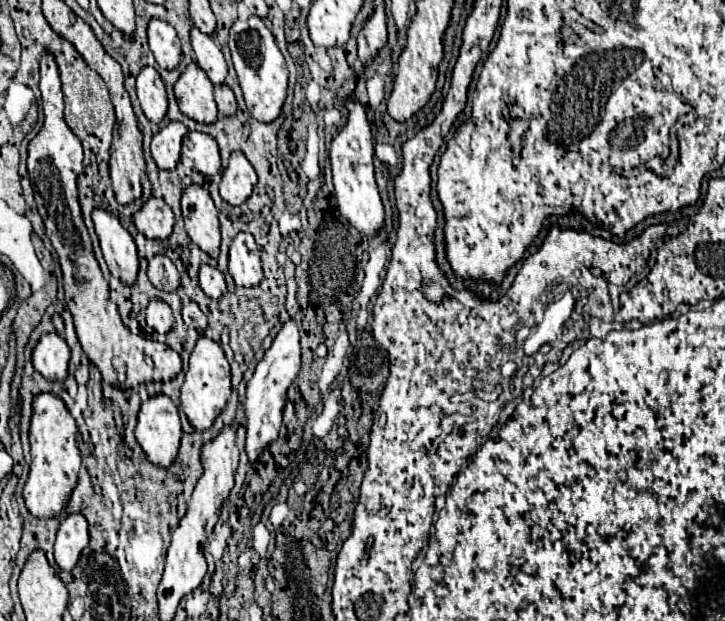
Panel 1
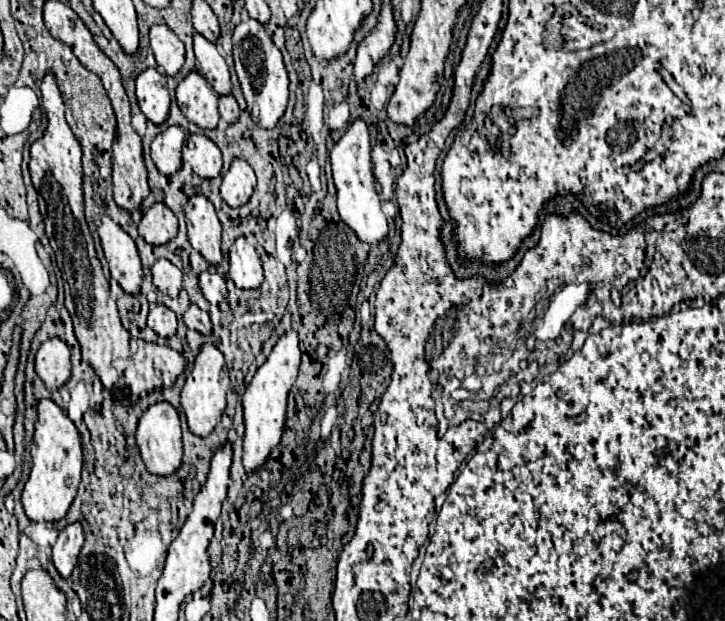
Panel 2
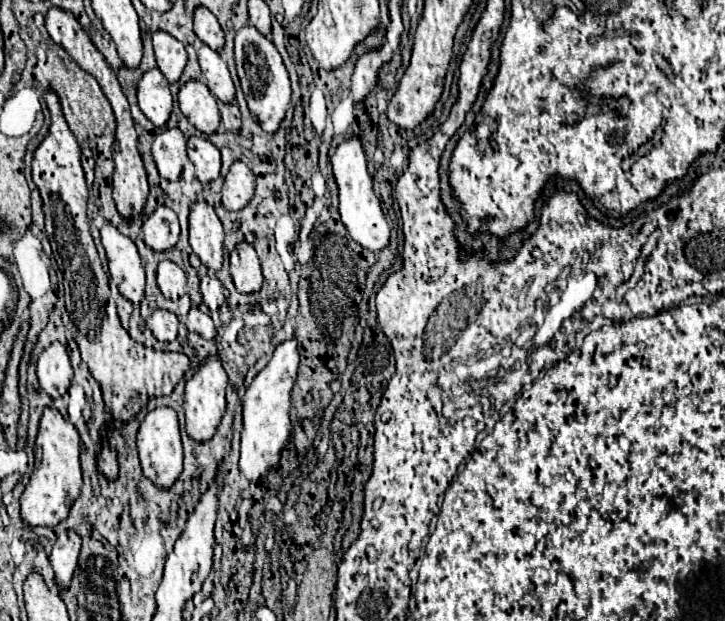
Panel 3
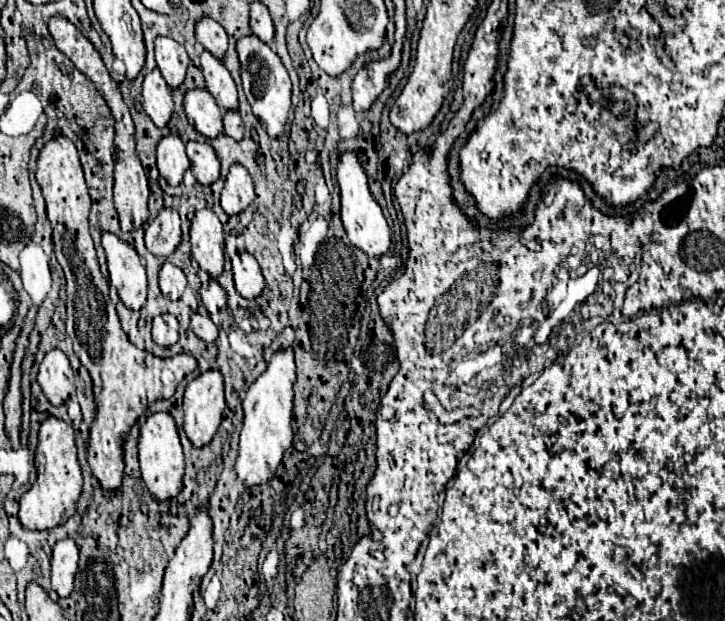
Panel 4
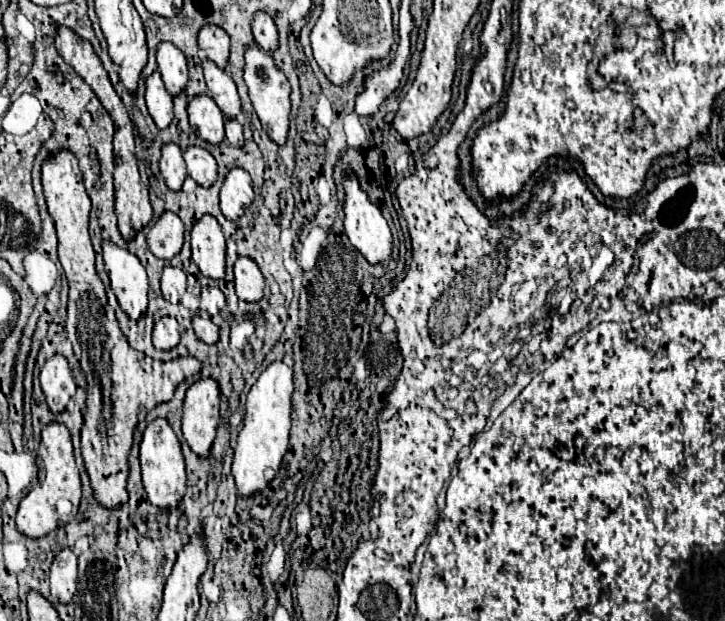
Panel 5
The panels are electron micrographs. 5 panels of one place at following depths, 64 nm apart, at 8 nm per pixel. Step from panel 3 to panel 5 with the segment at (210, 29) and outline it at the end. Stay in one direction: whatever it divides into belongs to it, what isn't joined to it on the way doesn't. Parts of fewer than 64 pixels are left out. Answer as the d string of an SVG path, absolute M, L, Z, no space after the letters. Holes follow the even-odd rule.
M206 24L198 32L198 46L204 50L206 58L216 62L220 68L226 66L228 54L230 54L230 40L228 34L216 26L216 24Z

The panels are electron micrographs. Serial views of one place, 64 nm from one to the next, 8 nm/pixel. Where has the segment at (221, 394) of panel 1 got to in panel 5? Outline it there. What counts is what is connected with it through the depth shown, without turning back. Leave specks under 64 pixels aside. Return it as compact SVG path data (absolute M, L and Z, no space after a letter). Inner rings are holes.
M200 378L186 390L182 432L198 456L206 456L220 422L220 388L214 378Z

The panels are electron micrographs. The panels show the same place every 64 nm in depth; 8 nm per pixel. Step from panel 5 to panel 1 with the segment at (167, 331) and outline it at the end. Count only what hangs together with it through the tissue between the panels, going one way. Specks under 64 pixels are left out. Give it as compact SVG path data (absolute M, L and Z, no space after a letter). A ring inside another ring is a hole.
M150 300L148 306L146 306L146 322L156 332L166 334L172 328L172 324L174 324L170 306L164 300Z

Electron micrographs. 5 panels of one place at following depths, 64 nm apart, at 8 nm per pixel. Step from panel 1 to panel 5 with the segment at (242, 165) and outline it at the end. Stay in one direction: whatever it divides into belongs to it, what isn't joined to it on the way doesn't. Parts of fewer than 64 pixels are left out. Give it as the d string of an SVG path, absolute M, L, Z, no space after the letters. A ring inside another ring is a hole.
M232 168L220 190L220 208L228 220L236 220L254 200L252 178L244 168Z

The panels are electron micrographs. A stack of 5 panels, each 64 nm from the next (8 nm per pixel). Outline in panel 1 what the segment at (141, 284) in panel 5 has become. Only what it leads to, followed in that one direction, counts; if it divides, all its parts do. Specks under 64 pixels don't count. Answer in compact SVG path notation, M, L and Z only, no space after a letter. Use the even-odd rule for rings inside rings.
M94 208L92 220L112 276L120 278L124 284L132 284L138 274L138 252L134 238L120 224L120 220L116 220L116 216L104 212L102 208Z

